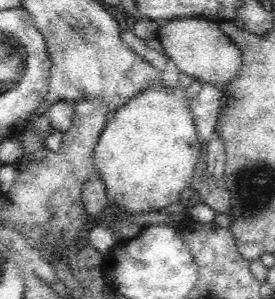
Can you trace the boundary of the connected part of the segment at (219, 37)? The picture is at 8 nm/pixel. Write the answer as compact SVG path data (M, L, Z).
M184 18L170 20L159 26L157 40L161 43L168 60L201 84L214 84L215 87L226 87L233 81L242 67L241 50L220 29L219 22L206 18Z

